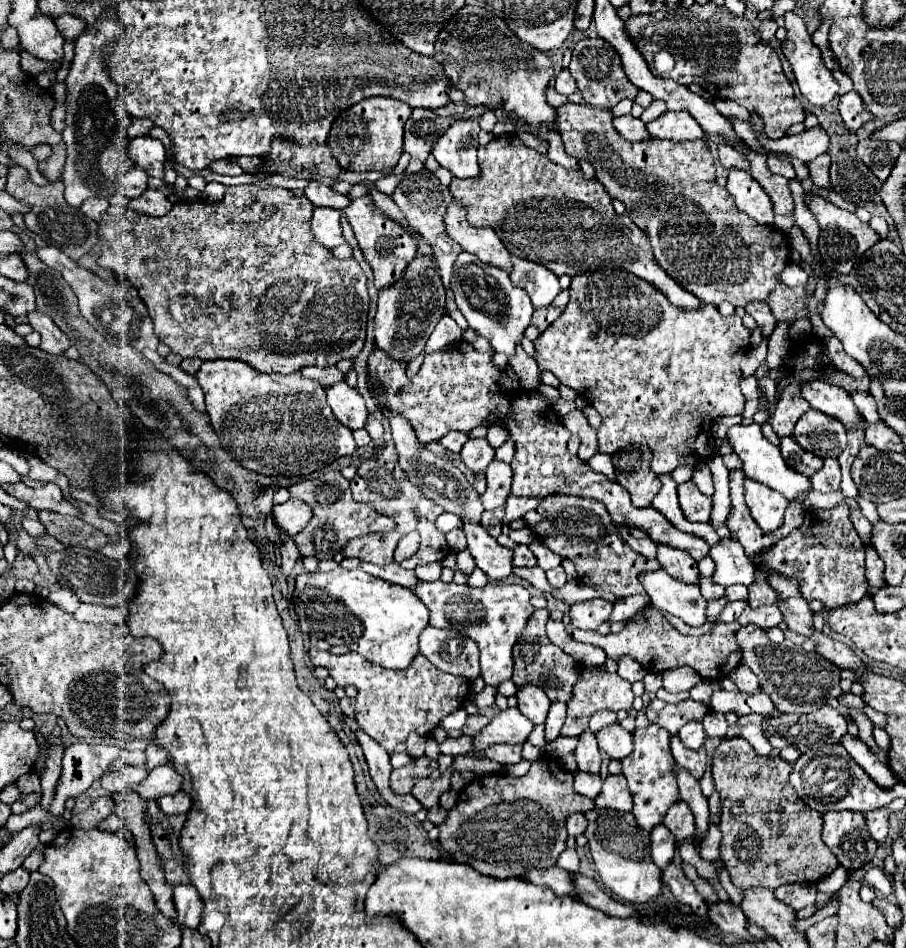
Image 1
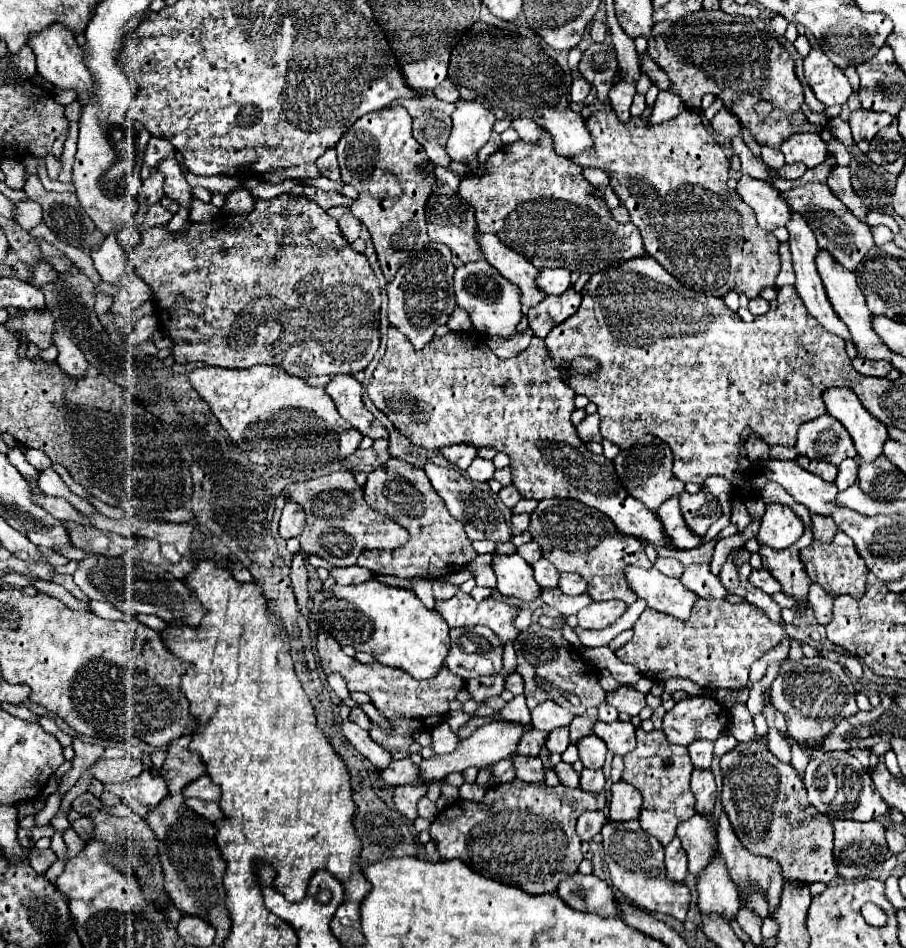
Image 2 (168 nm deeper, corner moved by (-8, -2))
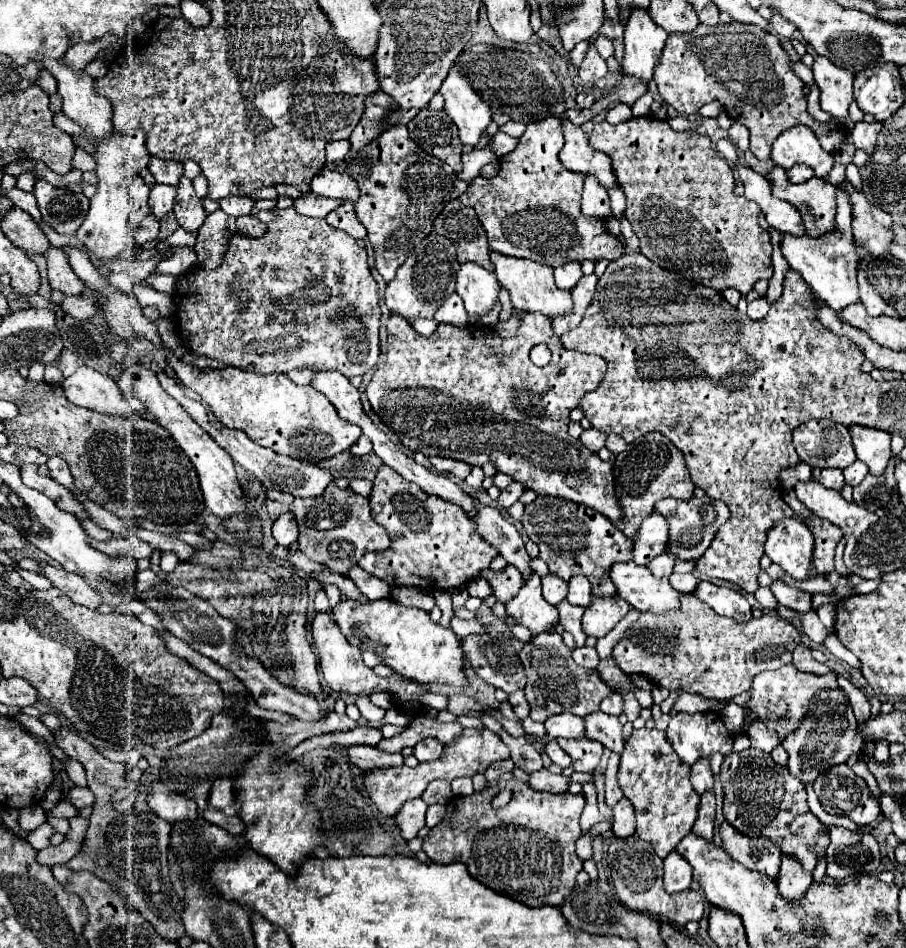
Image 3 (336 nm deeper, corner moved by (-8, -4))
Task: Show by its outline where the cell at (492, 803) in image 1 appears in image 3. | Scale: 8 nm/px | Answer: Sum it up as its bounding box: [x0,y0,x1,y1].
[423,779,585,907]

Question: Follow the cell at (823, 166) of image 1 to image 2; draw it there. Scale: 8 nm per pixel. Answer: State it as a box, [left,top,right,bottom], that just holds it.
[827,165,867,221]

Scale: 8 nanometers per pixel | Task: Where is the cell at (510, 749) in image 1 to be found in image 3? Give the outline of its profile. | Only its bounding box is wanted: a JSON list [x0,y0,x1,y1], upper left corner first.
[529,769,569,793]

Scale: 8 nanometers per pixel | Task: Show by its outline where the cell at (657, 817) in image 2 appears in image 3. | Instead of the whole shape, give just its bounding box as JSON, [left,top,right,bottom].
[619,727,699,859]

